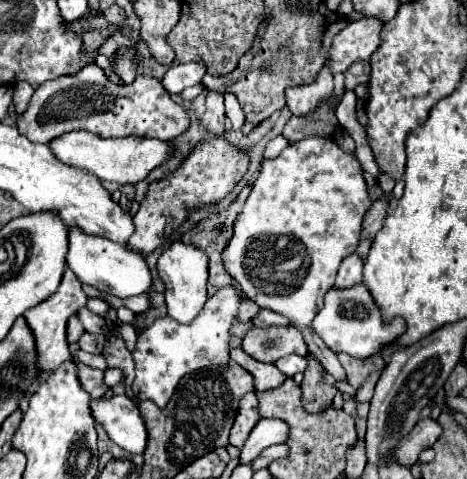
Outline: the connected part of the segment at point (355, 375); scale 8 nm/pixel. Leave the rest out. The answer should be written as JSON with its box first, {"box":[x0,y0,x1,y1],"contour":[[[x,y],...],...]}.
{"box":[338,354,386,388],"contour":[[[340,354],[338,360],[342,362],[342,366],[348,374],[348,384],[354,388],[360,388],[372,372],[382,372],[386,366],[382,356],[372,356],[366,360],[360,360],[360,358],[352,358],[348,354]]]}

